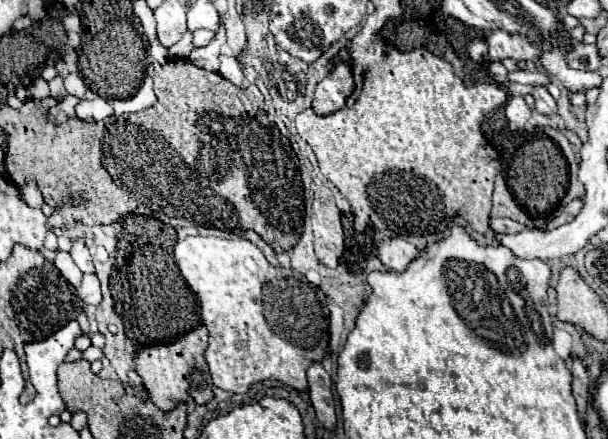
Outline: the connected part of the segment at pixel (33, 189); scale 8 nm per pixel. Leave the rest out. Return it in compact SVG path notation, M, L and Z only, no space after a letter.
M27 182L27 184L19 186L19 192L23 194L23 200L29 206L43 206L45 204L45 200L43 200L43 196L41 196L41 192L39 192L39 188L37 188L35 182Z

